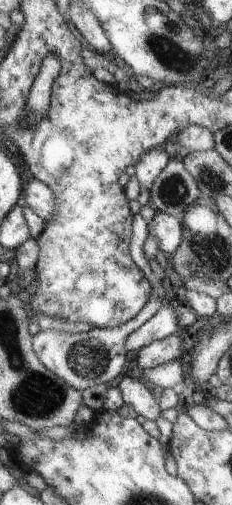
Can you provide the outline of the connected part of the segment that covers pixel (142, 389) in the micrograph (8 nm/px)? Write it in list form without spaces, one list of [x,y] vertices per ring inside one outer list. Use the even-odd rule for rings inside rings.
[[[122,378],[118,388],[124,405],[129,407],[132,415],[148,421],[156,421],[160,417],[163,410],[154,399],[152,388],[145,381]]]

